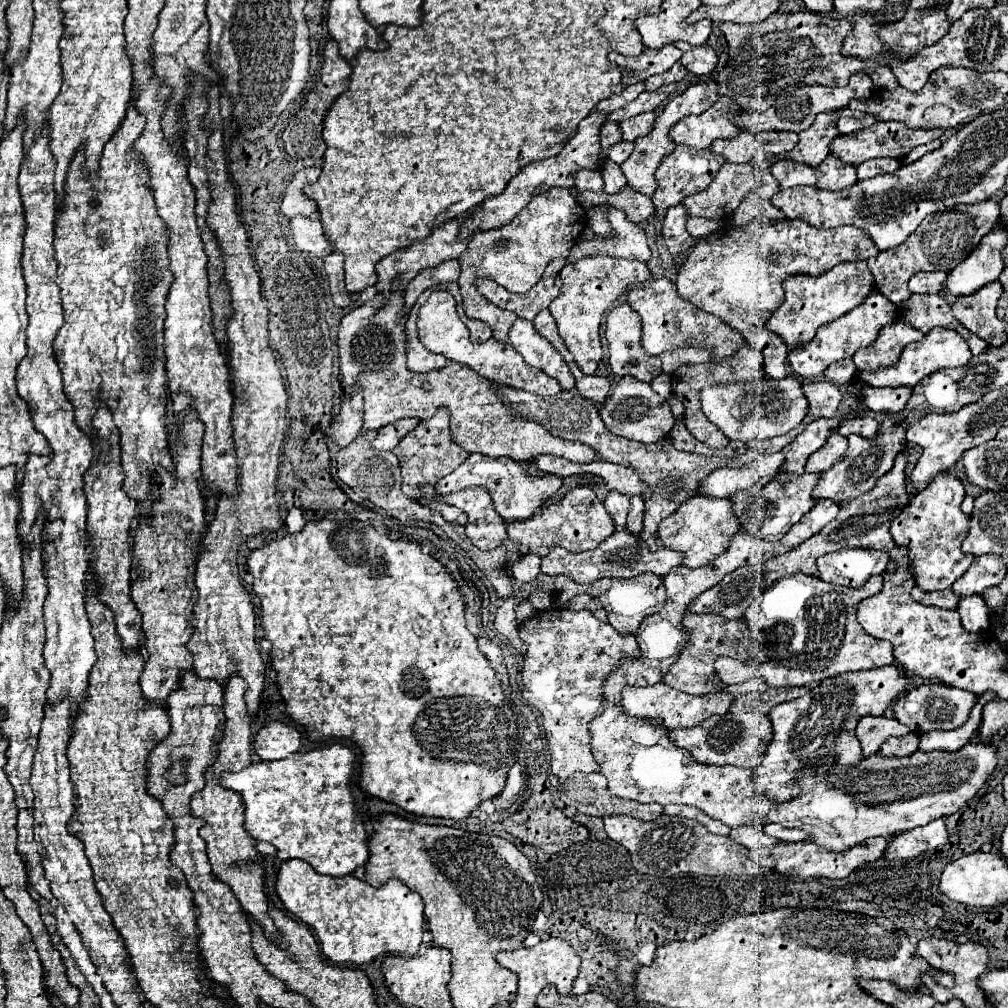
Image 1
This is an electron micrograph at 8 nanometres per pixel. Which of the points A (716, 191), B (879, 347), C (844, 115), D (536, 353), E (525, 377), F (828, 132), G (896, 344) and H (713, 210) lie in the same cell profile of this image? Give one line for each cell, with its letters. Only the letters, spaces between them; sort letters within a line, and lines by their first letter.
A H
B G
C
D
E
F

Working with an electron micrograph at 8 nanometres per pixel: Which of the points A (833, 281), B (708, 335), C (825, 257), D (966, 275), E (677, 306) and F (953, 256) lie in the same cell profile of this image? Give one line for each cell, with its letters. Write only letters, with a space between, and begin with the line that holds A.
A
B E
C
D
F

